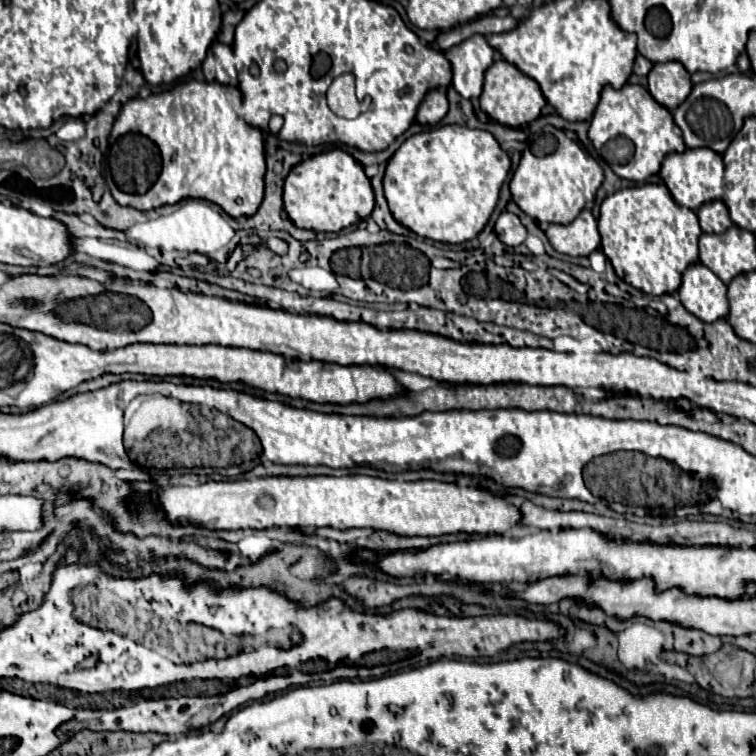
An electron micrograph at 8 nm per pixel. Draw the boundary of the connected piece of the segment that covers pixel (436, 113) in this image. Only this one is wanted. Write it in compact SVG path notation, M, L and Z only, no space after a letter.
M431 89L425 97L423 97L423 103L419 105L417 109L417 121L419 123L429 123L429 125L435 125L437 121L441 121L447 113L449 105L447 105L447 97L445 97L445 91L441 89Z

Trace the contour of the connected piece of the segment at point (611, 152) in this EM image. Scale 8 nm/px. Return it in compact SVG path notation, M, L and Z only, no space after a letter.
M631 83L623 85L621 89L611 85L603 87L601 101L591 119L589 139L611 169L629 181L645 181L659 171L665 155L683 153L687 149L671 111L655 103L645 87Z

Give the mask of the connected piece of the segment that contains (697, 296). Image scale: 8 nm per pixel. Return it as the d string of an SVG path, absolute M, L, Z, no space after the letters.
M693 263L685 269L679 297L683 307L705 323L713 323L729 313L727 285L703 263Z

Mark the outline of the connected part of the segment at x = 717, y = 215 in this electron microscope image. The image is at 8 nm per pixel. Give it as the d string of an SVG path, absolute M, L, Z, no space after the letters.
M723 201L705 203L703 207L697 209L697 217L699 217L703 233L723 233L733 225Z

